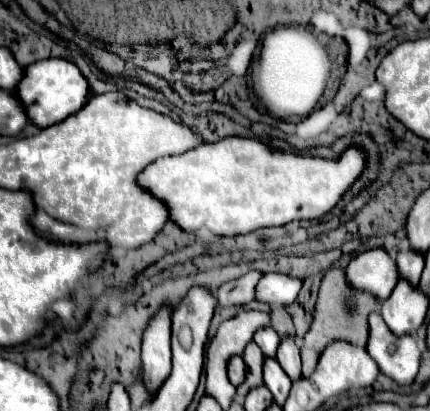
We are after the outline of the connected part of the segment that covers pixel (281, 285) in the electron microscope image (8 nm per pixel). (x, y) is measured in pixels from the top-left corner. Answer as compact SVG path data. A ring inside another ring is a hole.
M270 272L264 274L262 280L256 286L256 300L276 300L276 304L280 306L288 306L290 302L296 300L298 292L302 288L302 280L288 276L288 274L278 274L278 272Z

